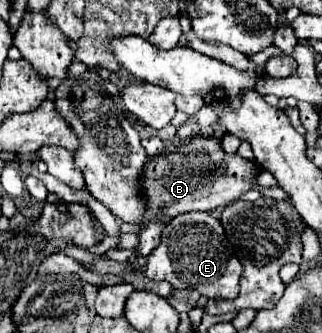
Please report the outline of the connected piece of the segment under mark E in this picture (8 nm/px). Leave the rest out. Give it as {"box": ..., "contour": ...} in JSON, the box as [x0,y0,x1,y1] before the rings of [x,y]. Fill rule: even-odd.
{"box":[146,212,242,300],"contour":[[[188,212],[172,218],[164,228],[160,246],[146,258],[148,278],[166,280],[176,290],[196,288],[202,296],[212,300],[234,300],[240,294],[242,264],[228,242],[220,220],[208,212]]]}

